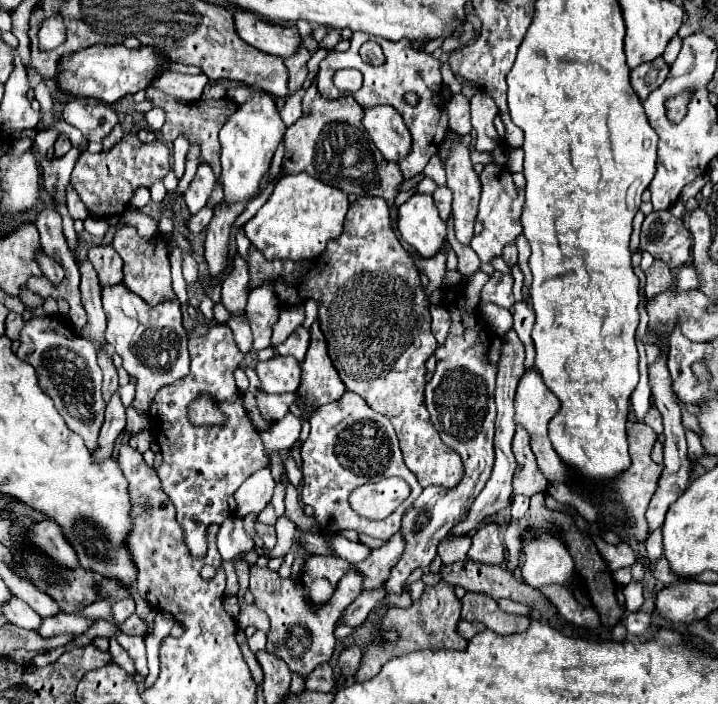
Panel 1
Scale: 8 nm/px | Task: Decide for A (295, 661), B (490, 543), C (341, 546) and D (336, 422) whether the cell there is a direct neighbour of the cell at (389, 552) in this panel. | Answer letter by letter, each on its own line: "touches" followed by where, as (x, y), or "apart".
A: touches (362, 576)
B: apart
C: touches (365, 558)
D: touches (393, 534)

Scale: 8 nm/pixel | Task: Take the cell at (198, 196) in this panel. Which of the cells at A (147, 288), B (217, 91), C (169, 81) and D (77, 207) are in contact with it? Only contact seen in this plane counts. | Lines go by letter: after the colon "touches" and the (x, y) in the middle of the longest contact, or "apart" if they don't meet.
A: apart
B: apart
C: apart
D: apart

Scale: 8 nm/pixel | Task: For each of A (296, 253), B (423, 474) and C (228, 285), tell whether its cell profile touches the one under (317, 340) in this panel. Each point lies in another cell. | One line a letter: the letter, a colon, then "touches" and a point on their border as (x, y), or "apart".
A: apart
B: touches (329, 355)
C: apart

